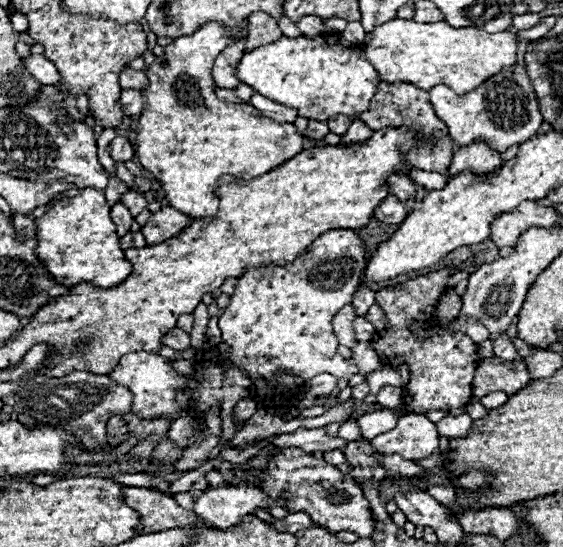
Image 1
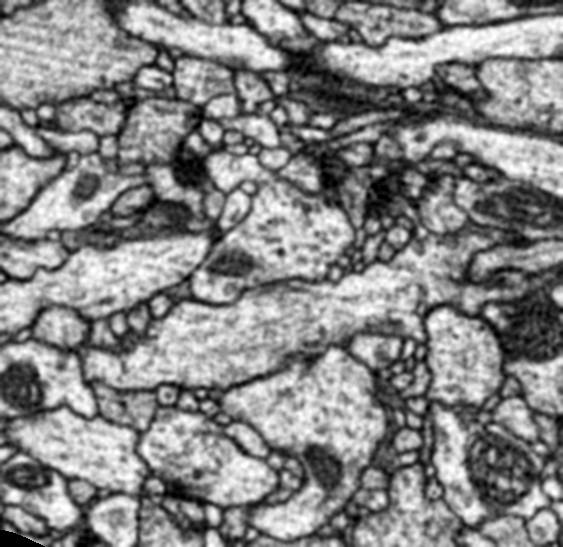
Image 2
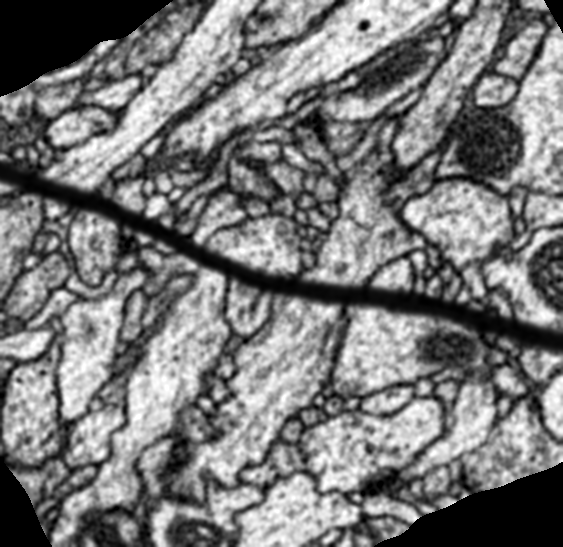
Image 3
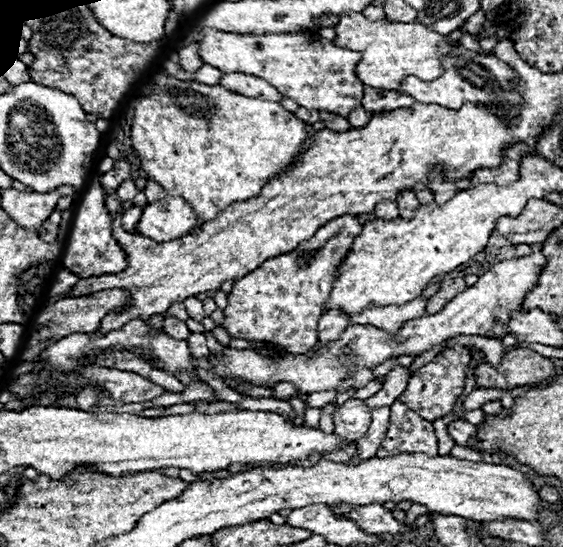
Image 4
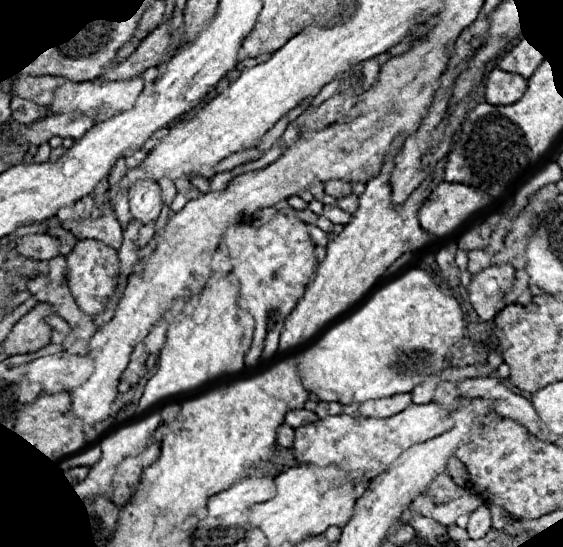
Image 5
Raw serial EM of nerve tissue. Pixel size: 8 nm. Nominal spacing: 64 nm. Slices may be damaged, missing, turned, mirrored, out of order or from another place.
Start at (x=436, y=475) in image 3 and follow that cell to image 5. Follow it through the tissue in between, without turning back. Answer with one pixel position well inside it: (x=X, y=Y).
(x=443, y=490)

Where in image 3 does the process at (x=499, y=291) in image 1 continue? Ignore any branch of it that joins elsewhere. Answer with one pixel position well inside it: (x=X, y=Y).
(x=91, y=330)

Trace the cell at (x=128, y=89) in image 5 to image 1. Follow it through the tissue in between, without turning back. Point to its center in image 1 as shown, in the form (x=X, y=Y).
(x=295, y=522)

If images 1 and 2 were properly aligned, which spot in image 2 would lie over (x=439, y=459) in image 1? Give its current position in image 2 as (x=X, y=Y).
(x=178, y=53)

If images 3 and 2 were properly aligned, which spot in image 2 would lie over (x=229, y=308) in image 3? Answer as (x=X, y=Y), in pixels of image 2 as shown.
(x=200, y=269)

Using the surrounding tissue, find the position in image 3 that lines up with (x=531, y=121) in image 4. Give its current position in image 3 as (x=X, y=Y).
(x=143, y=526)

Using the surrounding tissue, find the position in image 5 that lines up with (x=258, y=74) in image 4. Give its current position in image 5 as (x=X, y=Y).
(x=384, y=420)

